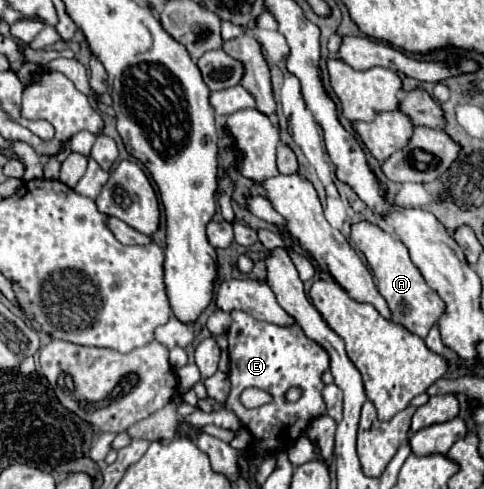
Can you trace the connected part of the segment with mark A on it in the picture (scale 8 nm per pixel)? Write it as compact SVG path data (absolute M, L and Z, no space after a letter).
M367 222L353 224L351 240L365 254L365 258L367 258L371 270L373 270L373 276L377 280L377 288L379 288L381 296L387 300L387 304L391 308L393 322L405 326L411 334L417 334L419 338L425 338L429 334L431 326L437 324L439 318L445 314L445 302L439 298L439 294L433 288L427 286L423 274L411 262L409 250L405 248L405 244L395 240L393 236L389 236L381 228L377 228L373 224L367 224Z

